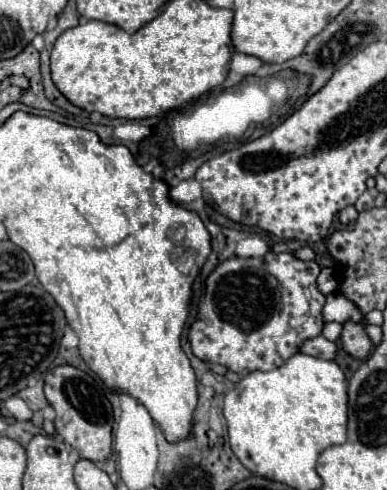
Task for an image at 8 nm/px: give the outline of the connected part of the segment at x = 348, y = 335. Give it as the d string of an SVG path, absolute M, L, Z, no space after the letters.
M353 321L343 323L341 341L343 341L343 349L355 359L365 359L371 353L371 341L369 335L365 333L363 323L353 323Z

